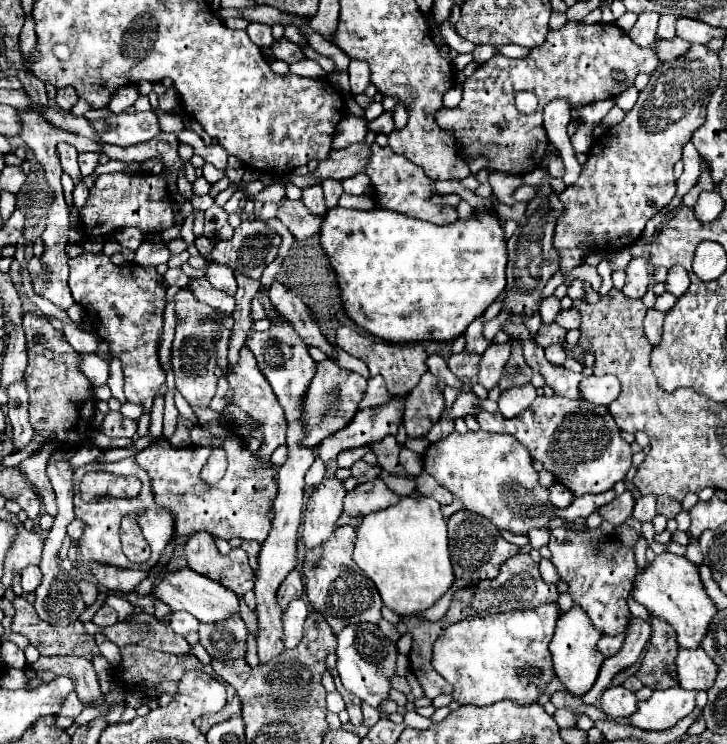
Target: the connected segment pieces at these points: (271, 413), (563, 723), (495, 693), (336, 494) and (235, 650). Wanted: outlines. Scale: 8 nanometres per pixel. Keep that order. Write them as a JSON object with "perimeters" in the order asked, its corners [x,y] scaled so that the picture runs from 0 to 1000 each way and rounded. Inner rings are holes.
{"perimeters":[[[[333,465],[330,470],[330,484],[311,500],[311,511],[319,522],[319,543],[325,543],[333,554],[338,554],[341,559],[352,562],[360,567],[360,583],[363,583],[363,594],[355,605],[355,613],[366,621],[371,616],[371,610],[393,594],[395,567],[391,562],[391,551],[382,540],[382,535],[377,535],[377,524],[371,524],[371,516],[366,513],[366,508],[360,508],[360,500],[355,497],[352,481],[347,476],[347,470],[341,465]]],[[[765,954],[762,960],[762,968],[770,978],[784,978],[784,976],[792,976],[792,965],[798,960],[795,957],[787,957],[787,954]]],[[[748,812],[737,820],[707,820],[696,825],[644,831],[613,844],[597,866],[594,895],[624,922],[624,941],[633,946],[674,949],[688,941],[707,941],[726,949],[746,935],[762,911],[754,866],[768,833],[768,815]]],[[[448,640],[426,664],[418,680],[415,702],[415,731],[421,734],[421,739],[446,731],[457,720],[462,699],[470,691],[473,667],[473,648],[462,640]]],[[[311,831],[311,836],[275,839],[275,866],[292,884],[325,887],[338,879],[338,841],[333,831]]]]}

